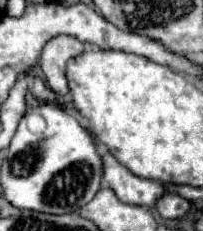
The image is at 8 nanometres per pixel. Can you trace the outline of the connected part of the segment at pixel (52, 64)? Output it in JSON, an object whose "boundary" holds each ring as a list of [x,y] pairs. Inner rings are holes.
{"boundary":[[[57,35],[45,43],[41,57],[39,57],[39,65],[43,69],[47,85],[55,93],[65,95],[69,91],[67,77],[65,77],[65,63],[67,63],[67,59],[71,59],[83,51],[85,51],[85,43],[81,43],[79,39],[69,37],[69,35]]]}

